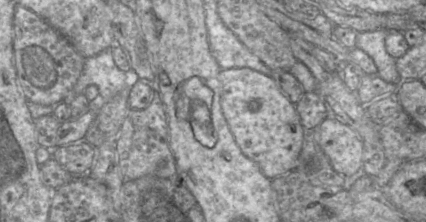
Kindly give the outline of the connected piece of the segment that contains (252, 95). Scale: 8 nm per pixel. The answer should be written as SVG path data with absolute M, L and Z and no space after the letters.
M250 68L222 69L219 81L222 87L220 98L222 113L242 153L257 163L270 180L293 171L305 136L295 104L284 95L274 79Z

